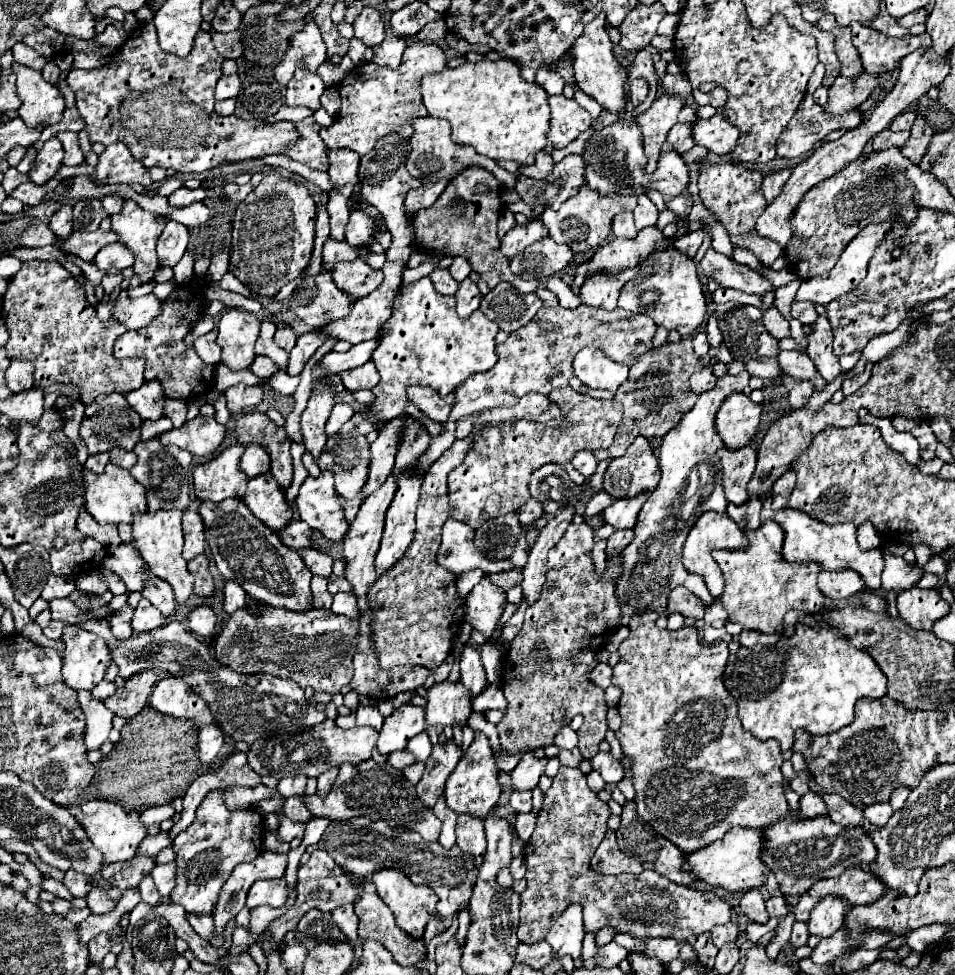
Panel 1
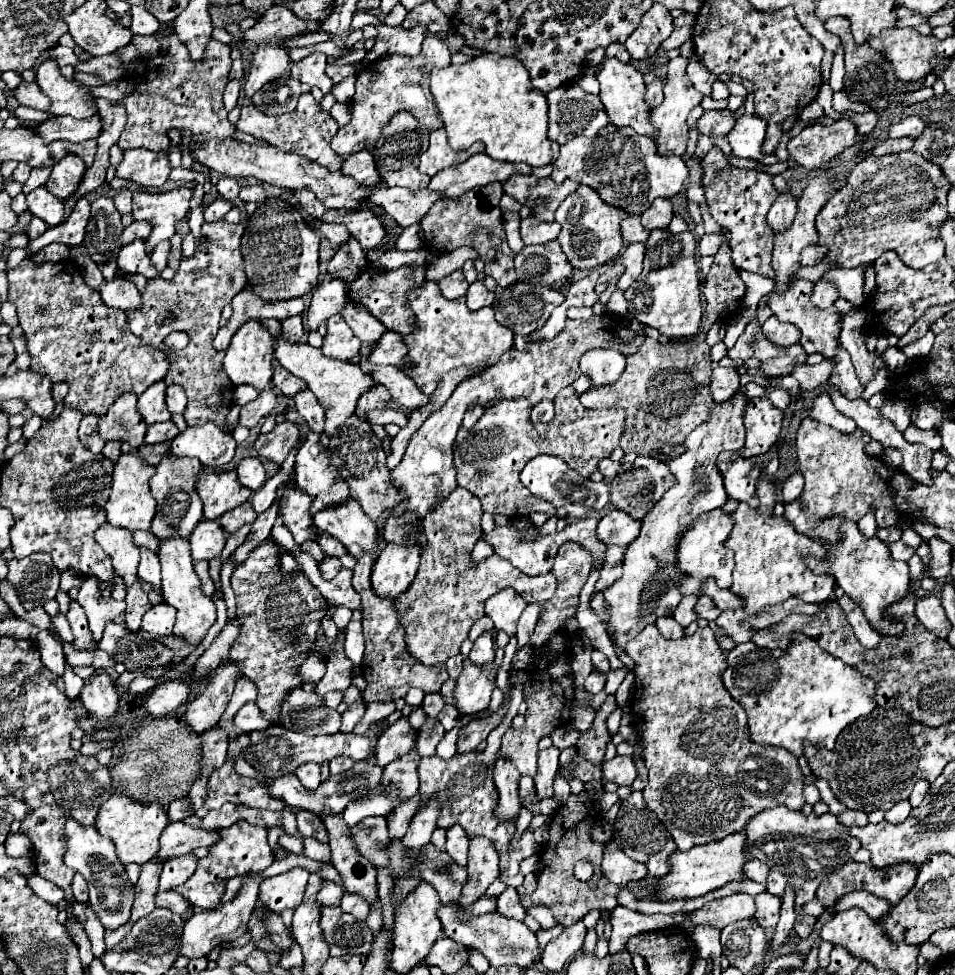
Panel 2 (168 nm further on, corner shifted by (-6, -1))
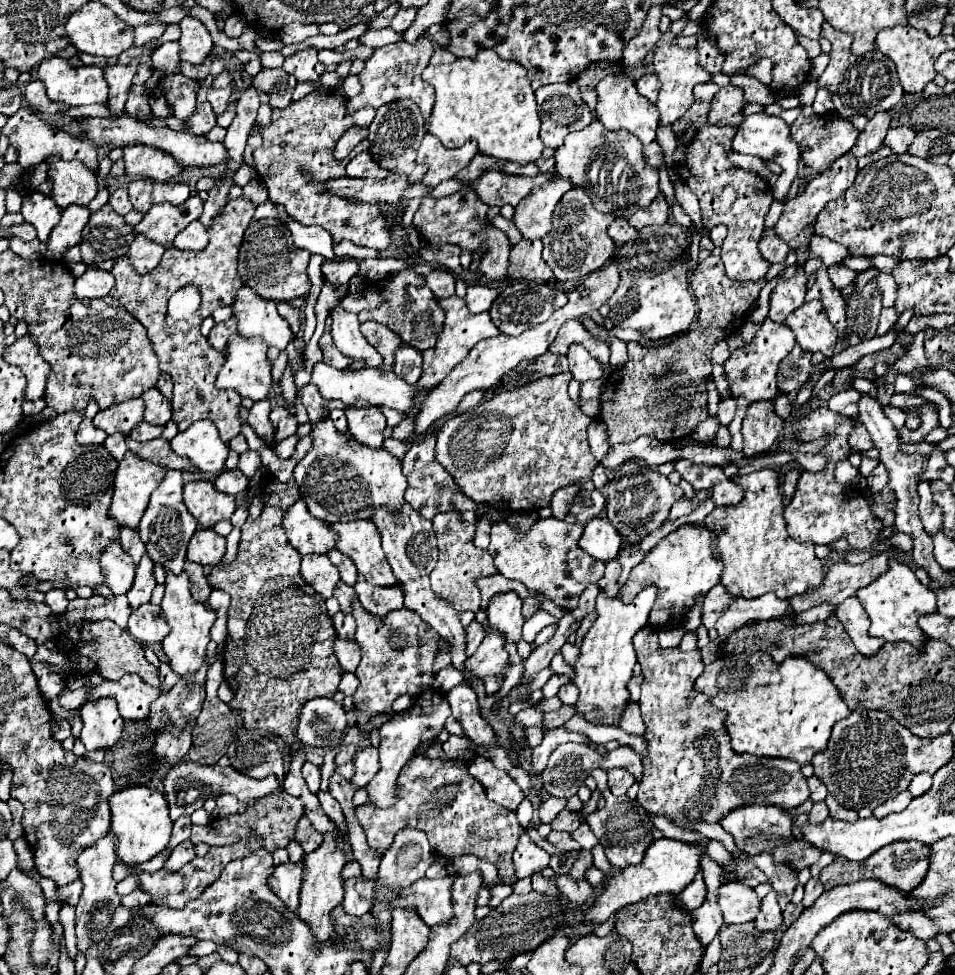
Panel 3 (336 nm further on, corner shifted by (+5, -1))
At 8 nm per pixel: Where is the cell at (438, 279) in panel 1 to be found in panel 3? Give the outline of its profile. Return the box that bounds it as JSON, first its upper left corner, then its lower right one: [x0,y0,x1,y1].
[426,269,454,299]

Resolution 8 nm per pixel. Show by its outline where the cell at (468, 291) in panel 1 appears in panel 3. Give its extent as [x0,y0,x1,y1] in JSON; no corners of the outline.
[466,285,498,313]

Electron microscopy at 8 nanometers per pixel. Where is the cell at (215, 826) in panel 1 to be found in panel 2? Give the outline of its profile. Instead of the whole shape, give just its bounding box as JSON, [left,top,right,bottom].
[175,819,275,909]

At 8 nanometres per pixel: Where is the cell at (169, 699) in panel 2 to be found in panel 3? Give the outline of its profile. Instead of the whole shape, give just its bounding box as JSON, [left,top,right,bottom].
[86,673,160,721]

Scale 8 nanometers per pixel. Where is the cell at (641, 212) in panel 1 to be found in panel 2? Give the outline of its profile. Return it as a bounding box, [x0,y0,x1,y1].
[641,199,673,231]

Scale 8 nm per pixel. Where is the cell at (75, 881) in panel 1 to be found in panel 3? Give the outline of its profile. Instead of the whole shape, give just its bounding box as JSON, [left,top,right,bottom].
[58,881,82,905]

